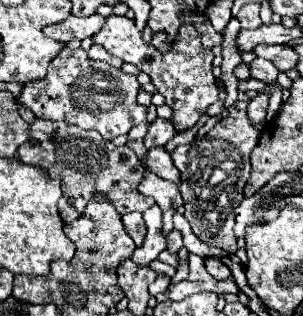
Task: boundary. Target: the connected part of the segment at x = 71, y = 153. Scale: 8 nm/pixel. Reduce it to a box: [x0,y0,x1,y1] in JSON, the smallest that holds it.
[18,118,154,222]

